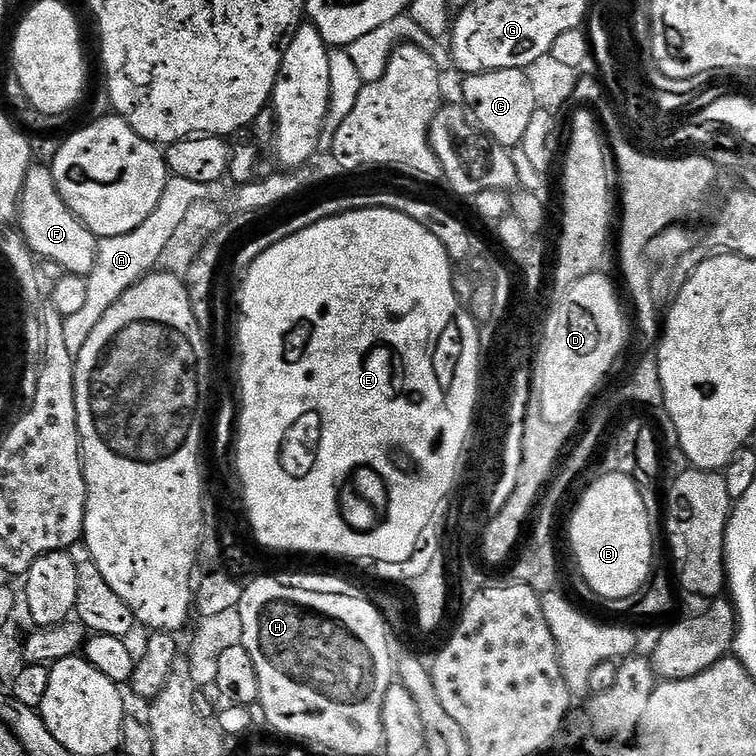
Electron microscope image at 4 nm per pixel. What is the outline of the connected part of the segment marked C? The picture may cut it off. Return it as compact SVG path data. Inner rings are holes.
M523 68L494 70L468 74L463 79L462 104L470 113L475 127L481 133L497 140L506 149L515 149L515 144L516 147L523 145L526 129L530 127L530 118L534 118L537 109L527 71Z

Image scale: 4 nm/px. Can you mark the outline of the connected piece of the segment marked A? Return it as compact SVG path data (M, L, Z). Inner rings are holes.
M169 175L166 182L166 190L162 190L162 198L158 198L158 206L154 206L154 214L142 222L142 226L134 226L130 234L118 234L117 236L103 237L96 245L96 264L86 277L86 303L79 309L78 314L65 316L62 330L66 341L66 347L74 357L80 353L82 346L86 346L86 338L94 331L94 326L102 322L106 310L126 294L138 281L144 279L159 265L164 251L170 246L170 240L178 232L178 226L186 218L190 206L203 200L215 201L217 199L215 184L203 184L202 182L190 182L190 178L178 178Z

